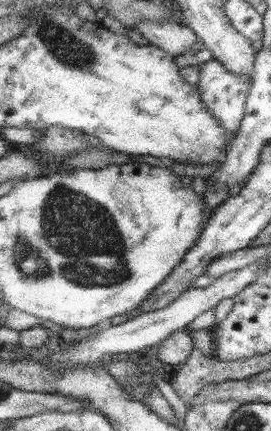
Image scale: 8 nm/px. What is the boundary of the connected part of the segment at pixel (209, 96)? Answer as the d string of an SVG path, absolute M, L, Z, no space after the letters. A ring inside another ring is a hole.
M211 59L200 65L200 80L198 81L201 100L205 110L209 111L219 124L232 133L233 136L242 128L246 117L247 99L252 87L251 77L229 71L220 61Z

